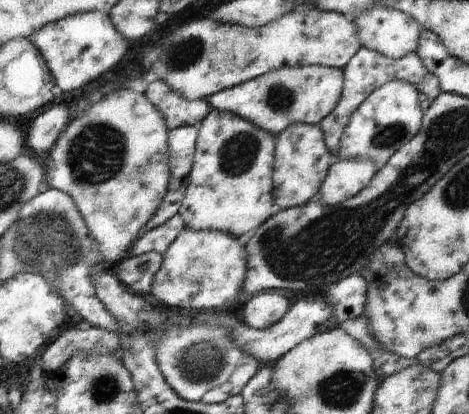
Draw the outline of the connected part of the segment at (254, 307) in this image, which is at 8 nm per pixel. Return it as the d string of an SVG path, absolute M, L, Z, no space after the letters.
M278 292L256 293L242 308L243 322L253 329L264 330L280 322L291 304Z

